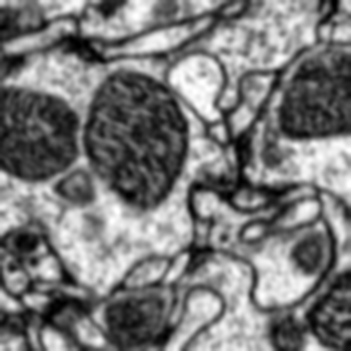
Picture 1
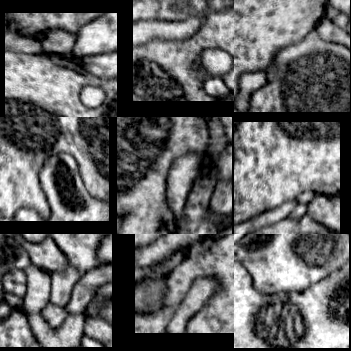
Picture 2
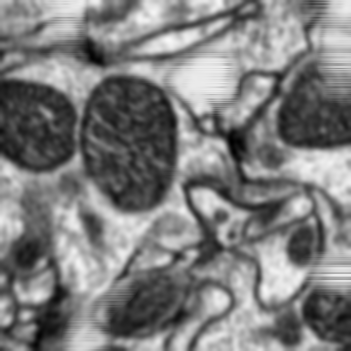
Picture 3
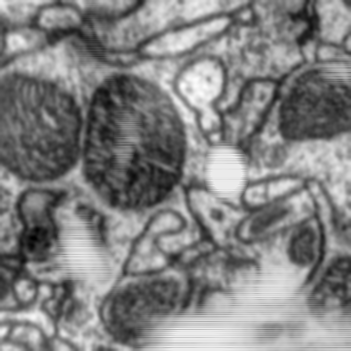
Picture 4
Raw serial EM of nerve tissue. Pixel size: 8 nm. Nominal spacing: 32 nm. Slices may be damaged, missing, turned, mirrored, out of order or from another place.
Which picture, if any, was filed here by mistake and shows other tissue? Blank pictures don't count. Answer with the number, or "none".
none

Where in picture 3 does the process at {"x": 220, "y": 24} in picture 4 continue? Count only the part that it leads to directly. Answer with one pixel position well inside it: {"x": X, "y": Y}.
{"x": 169, "y": 44}

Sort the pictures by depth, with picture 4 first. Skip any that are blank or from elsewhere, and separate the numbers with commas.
4, 3, 1, 2

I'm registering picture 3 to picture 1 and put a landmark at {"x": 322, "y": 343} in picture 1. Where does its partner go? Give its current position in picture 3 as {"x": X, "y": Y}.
{"x": 320, "y": 336}

